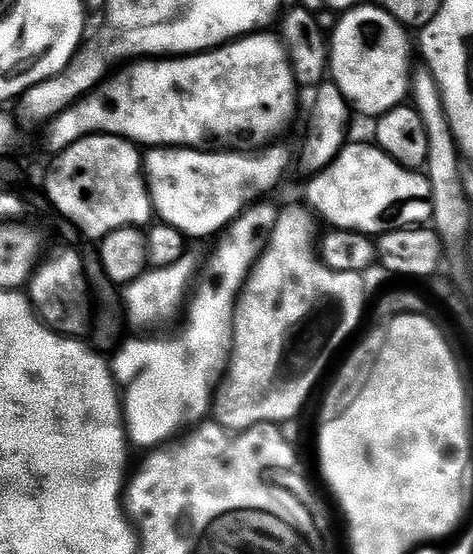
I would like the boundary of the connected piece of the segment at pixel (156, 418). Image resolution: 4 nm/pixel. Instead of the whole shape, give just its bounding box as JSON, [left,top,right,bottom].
[111,202,279,450]

